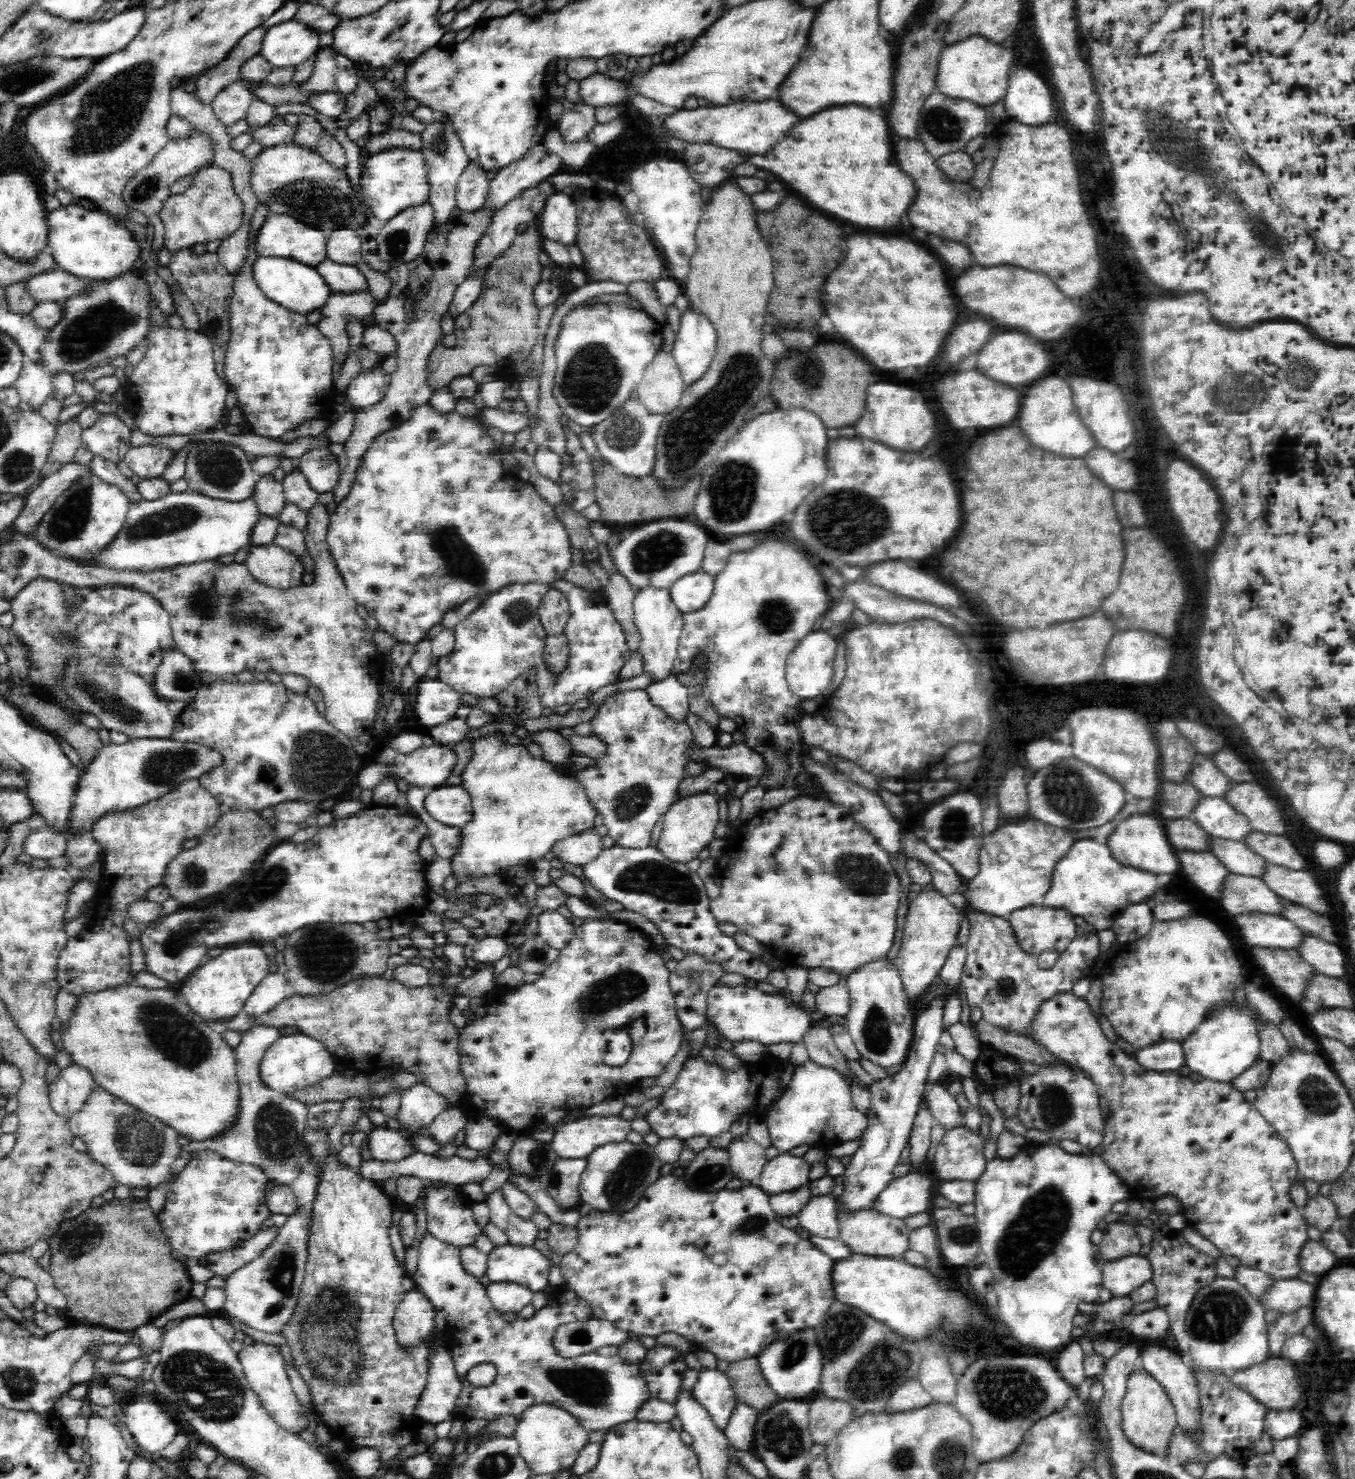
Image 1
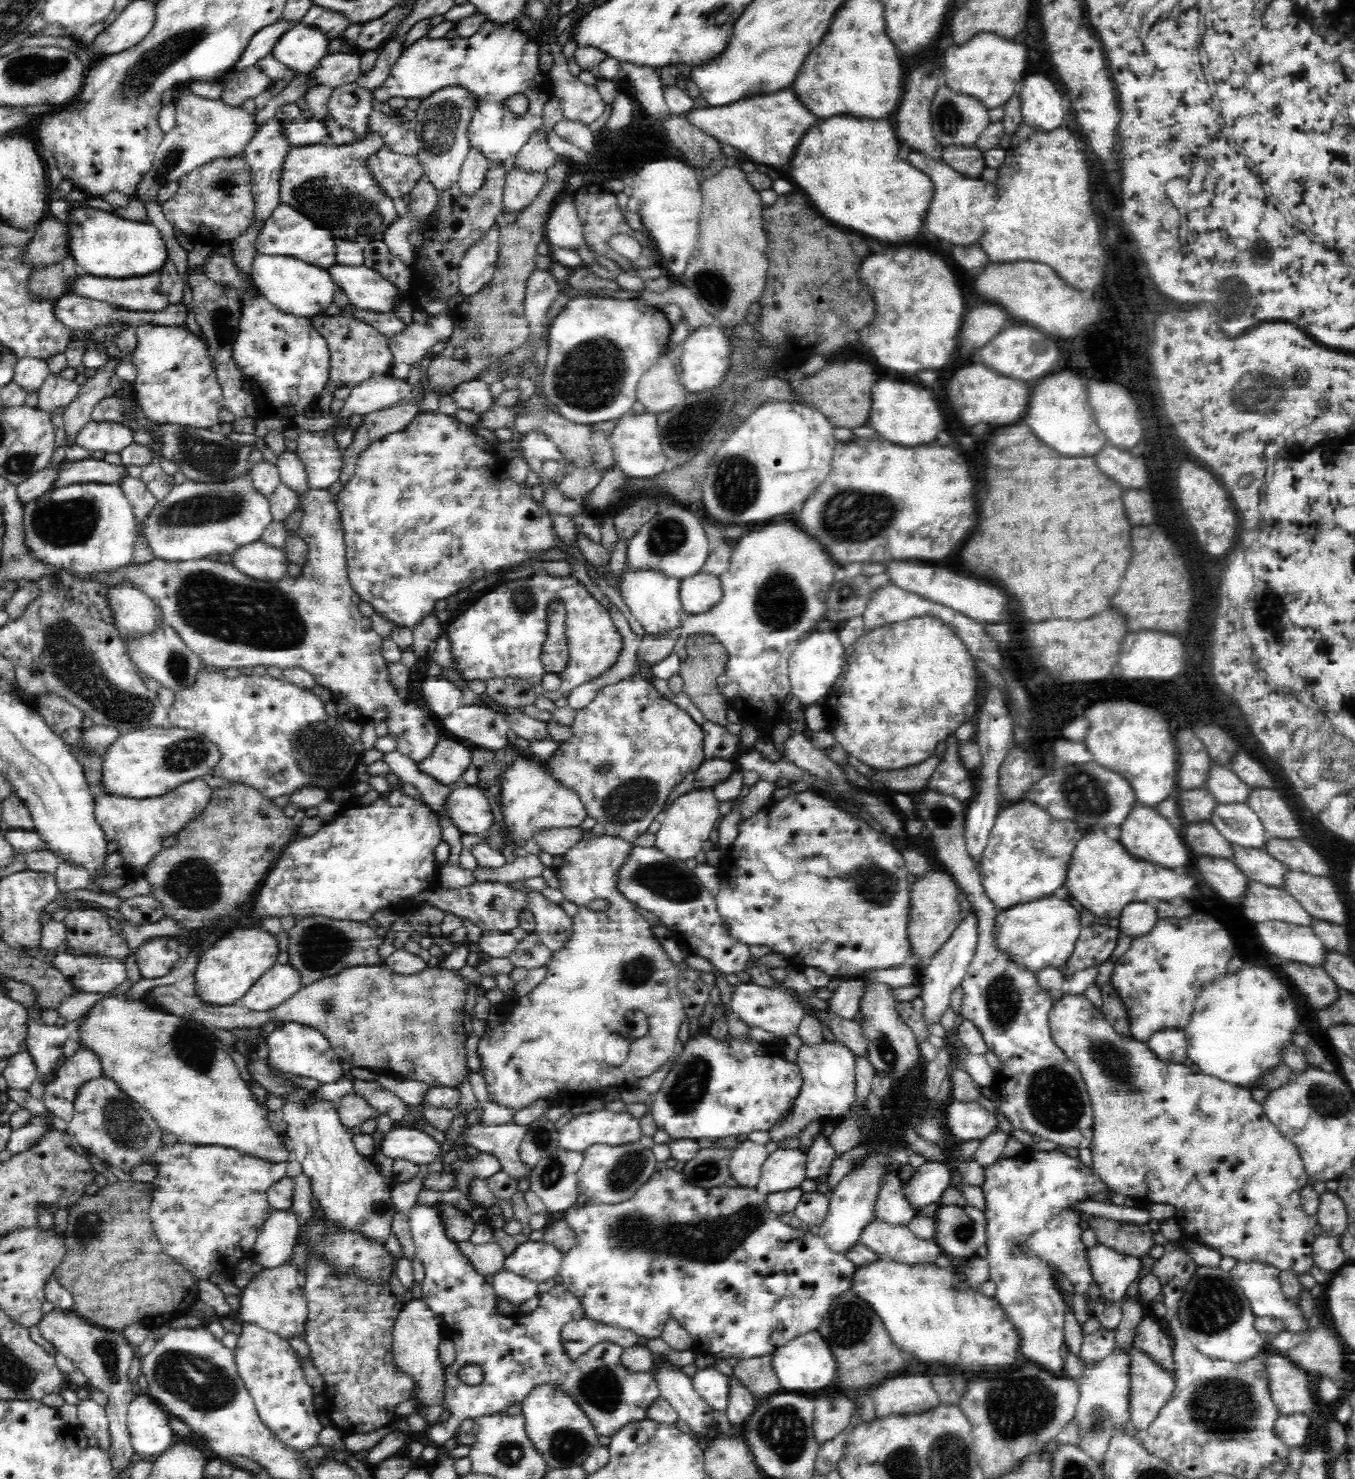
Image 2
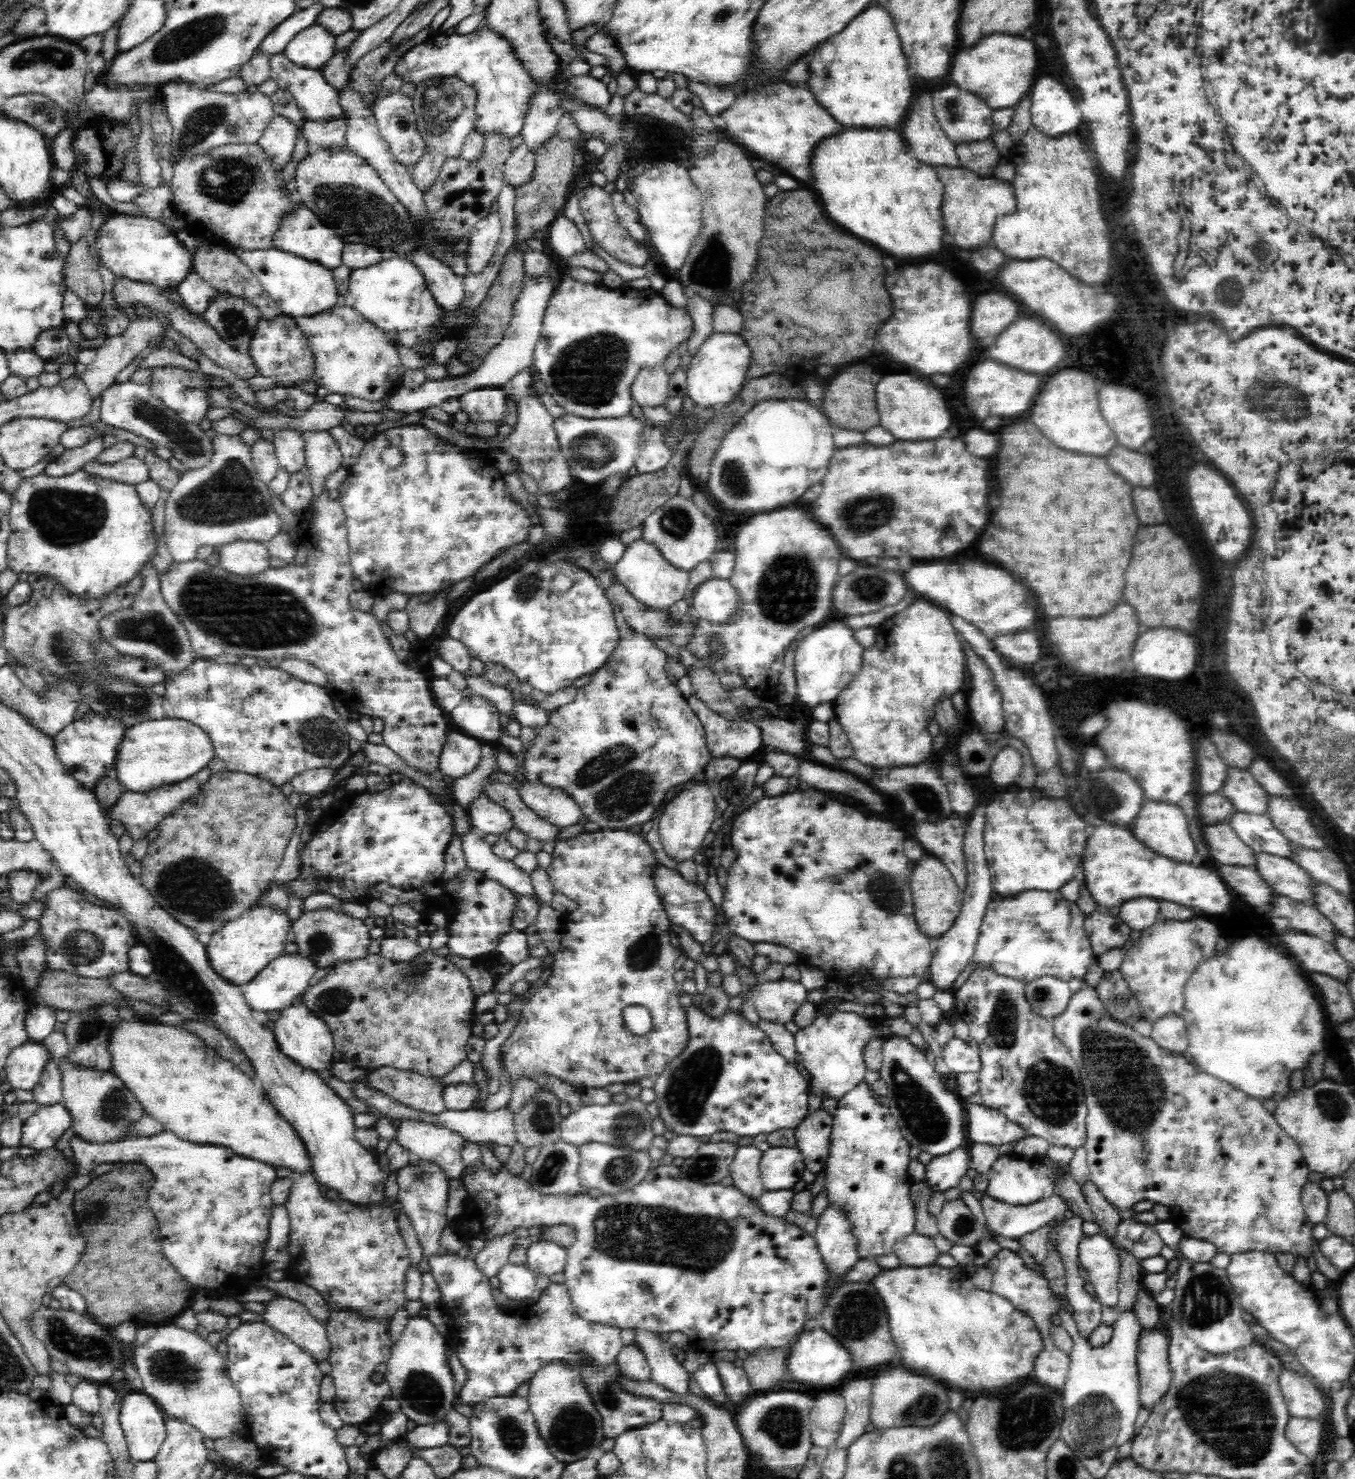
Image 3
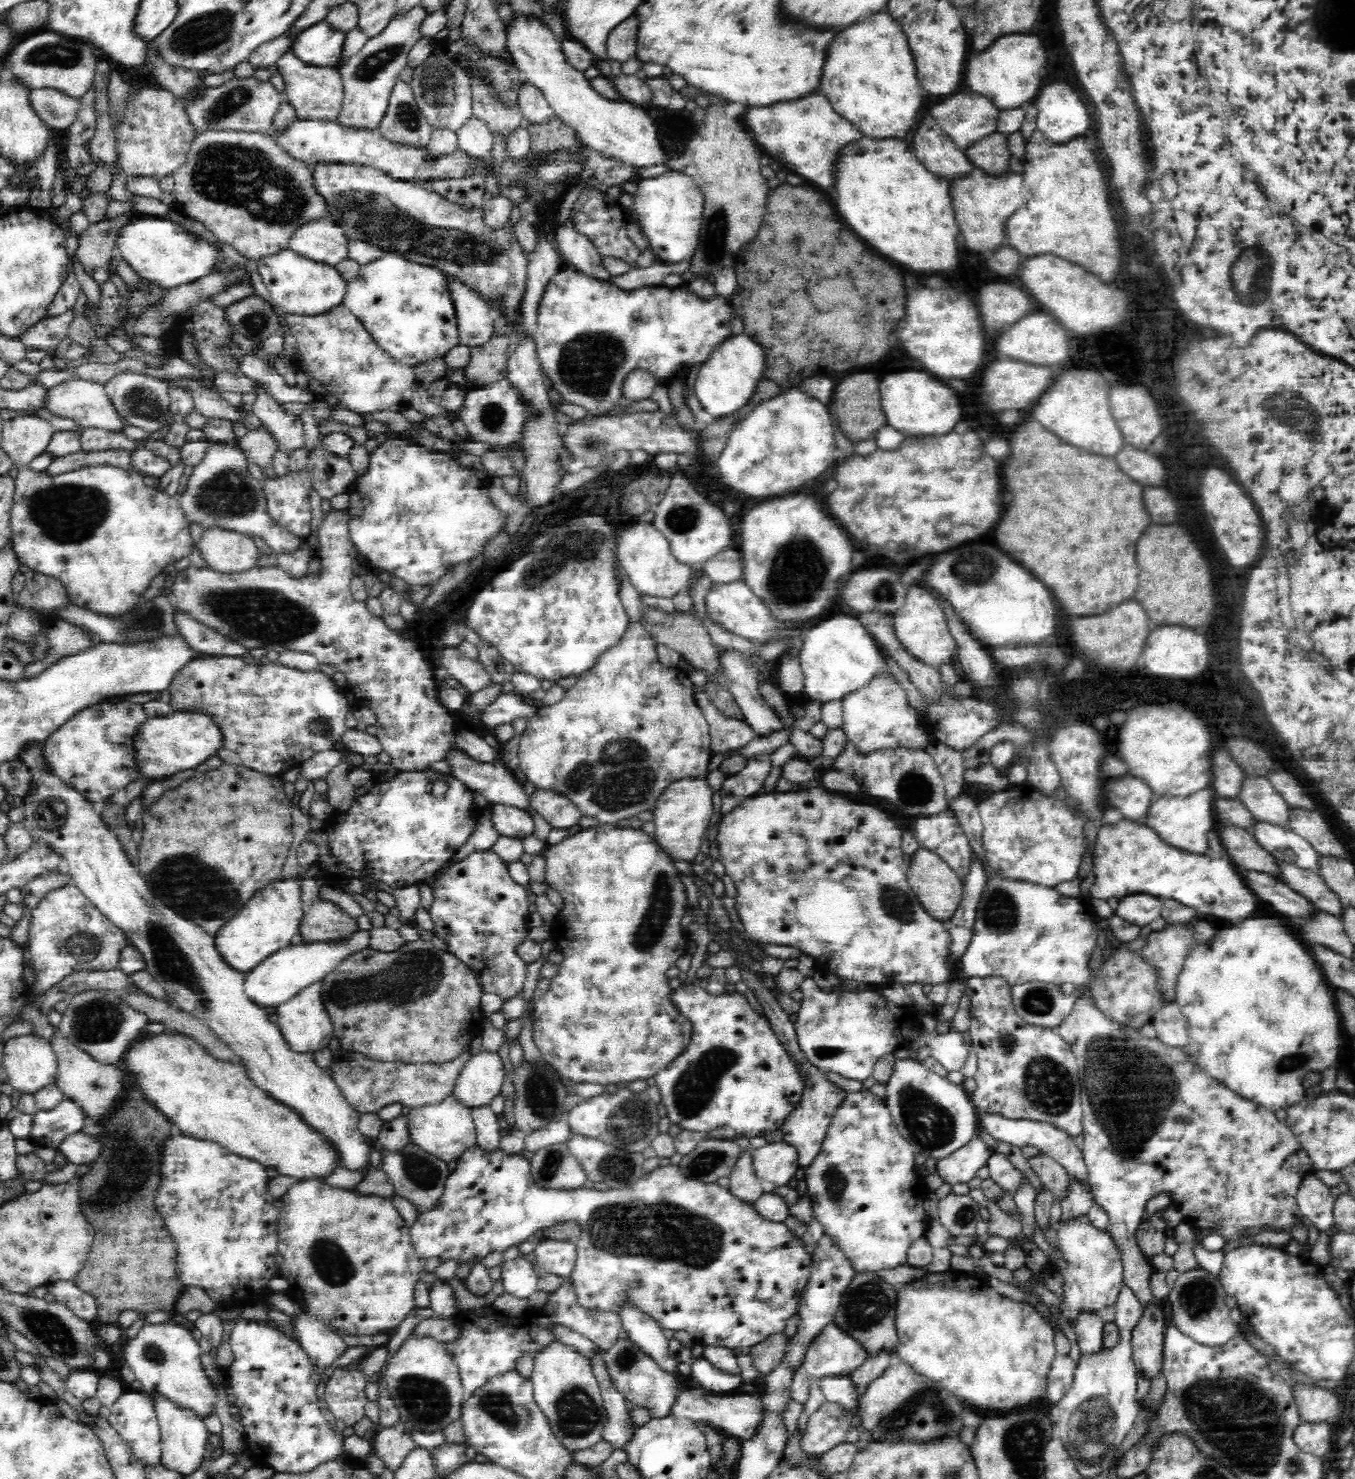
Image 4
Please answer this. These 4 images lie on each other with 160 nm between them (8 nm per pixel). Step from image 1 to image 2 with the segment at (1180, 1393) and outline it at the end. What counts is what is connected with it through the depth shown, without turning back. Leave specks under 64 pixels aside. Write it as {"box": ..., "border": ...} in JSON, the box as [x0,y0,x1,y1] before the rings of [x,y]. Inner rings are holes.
{"box":[1134,1316,1176,1380],"border":[[[1146,1316],[1136,1327],[1134,1350],[1151,1356],[1175,1380],[1176,1364],[1173,1362],[1173,1342],[1164,1334],[1164,1330],[1154,1316]]]}

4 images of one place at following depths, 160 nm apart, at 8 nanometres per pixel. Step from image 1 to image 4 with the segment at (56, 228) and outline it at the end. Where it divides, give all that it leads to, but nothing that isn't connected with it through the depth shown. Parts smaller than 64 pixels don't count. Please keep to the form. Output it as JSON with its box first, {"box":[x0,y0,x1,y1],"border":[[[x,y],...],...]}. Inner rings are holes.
{"box":[115,215,218,290],"border":[[[137,215],[118,232],[115,244],[121,260],[124,260],[140,278],[148,279],[148,282],[155,283],[164,290],[176,288],[183,284],[190,284],[210,273],[210,268],[218,262],[218,249],[206,239],[186,231],[181,225],[161,217],[148,217]]]}

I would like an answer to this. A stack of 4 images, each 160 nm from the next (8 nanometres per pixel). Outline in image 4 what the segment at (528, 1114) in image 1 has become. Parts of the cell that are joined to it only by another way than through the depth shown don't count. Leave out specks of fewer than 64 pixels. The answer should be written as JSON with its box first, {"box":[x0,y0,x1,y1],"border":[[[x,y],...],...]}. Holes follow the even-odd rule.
{"box":[530,824,693,1086],"border":[[[598,824],[584,828],[566,837],[560,844],[549,846],[545,860],[545,884],[560,893],[564,903],[564,908],[559,910],[556,916],[550,936],[550,946],[563,955],[563,962],[559,964],[556,974],[550,979],[549,990],[535,1002],[530,1014],[532,1039],[536,1048],[540,1051],[541,1057],[555,1068],[557,1074],[575,1083],[621,1086],[632,1080],[646,1080],[648,1077],[653,1077],[689,1045],[693,1029],[692,1023],[672,1004],[670,996],[673,990],[669,986],[670,979],[666,975],[666,971],[674,966],[674,962],[692,949],[687,933],[680,929],[680,921],[685,914],[687,895],[681,884],[679,871],[656,840],[644,833],[642,829],[620,828],[613,824]]]}

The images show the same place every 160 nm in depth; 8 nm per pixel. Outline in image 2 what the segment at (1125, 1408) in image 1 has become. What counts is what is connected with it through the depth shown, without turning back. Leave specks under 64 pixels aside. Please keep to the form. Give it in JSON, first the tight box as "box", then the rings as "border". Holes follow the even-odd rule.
{"box":[1129,1352,1175,1432],"border":[[[1132,1352],[1129,1367],[1130,1426],[1136,1432],[1148,1430],[1160,1409],[1172,1398],[1175,1380],[1151,1356]]]}

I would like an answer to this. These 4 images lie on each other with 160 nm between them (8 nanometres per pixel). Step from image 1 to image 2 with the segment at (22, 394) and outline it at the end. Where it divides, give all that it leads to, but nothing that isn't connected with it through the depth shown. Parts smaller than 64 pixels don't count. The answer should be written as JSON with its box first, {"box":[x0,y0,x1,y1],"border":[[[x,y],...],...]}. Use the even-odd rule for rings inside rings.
{"box":[13,357,49,395],"border":[[[26,357],[19,358],[15,368],[13,382],[29,395],[40,392],[42,384],[46,382],[49,372],[48,364],[45,360]]]}

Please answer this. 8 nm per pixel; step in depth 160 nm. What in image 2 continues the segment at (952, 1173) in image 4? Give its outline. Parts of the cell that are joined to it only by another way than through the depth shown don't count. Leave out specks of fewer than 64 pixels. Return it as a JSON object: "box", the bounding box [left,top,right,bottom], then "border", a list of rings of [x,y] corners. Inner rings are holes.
{"box":[903,1160,952,1212],"border":[[[926,1160],[914,1168],[912,1176],[904,1181],[903,1195],[918,1212],[929,1204],[939,1204],[942,1193],[951,1184],[952,1170],[948,1164]]]}

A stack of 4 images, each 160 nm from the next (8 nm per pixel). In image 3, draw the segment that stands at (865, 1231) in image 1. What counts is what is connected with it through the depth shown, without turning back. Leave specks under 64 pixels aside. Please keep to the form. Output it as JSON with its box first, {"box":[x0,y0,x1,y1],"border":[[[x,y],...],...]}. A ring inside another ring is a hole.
{"box":[892,1231,940,1268],"border":[[[914,1231],[900,1238],[892,1251],[898,1257],[900,1265],[912,1268],[934,1265],[940,1253],[931,1237]]]}

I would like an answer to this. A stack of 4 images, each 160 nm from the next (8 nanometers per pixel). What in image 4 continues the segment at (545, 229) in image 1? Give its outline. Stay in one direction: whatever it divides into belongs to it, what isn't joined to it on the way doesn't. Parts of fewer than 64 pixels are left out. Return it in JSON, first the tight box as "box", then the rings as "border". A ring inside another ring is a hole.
{"box":[552,223,611,281],"border":[[[559,223],[552,240],[565,264],[574,265],[576,271],[601,281],[608,281],[611,277],[604,269],[600,261],[601,254],[594,243],[585,234],[578,232],[574,224]]]}

